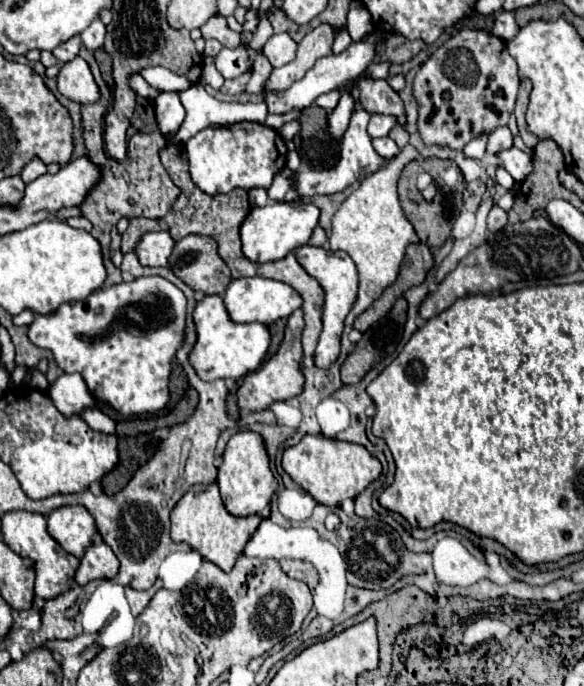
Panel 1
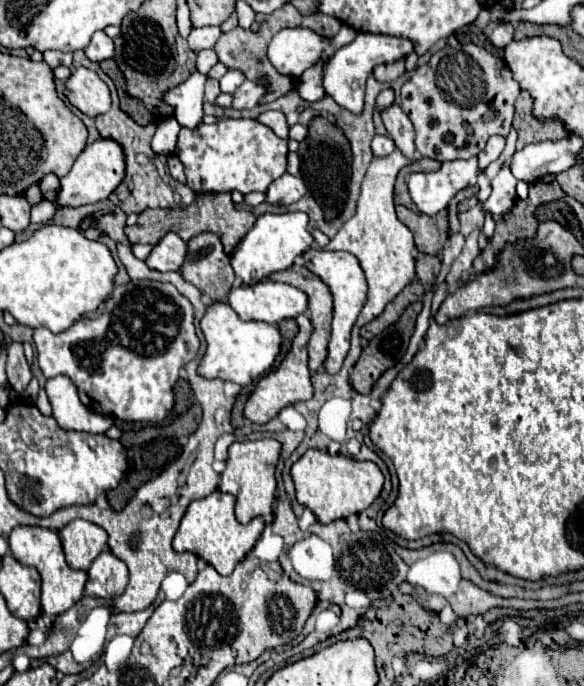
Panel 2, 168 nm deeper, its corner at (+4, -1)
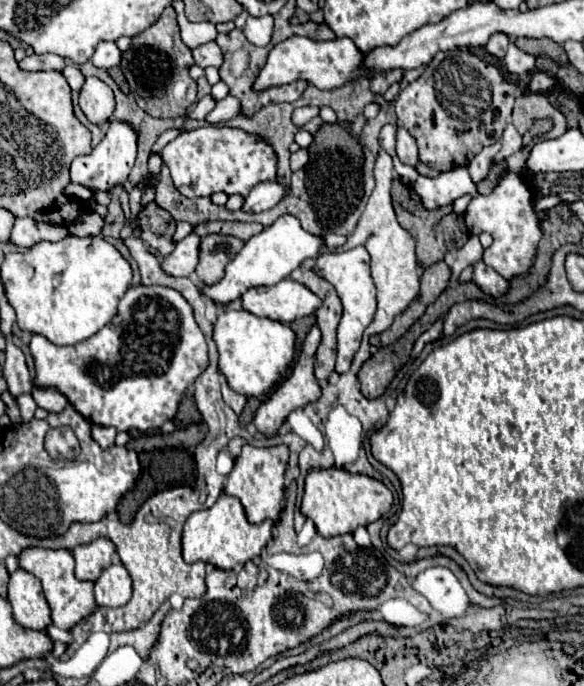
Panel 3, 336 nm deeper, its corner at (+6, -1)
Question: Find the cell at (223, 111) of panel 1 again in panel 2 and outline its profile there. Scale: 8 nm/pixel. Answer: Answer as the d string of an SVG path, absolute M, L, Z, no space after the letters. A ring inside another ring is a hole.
M196 71L190 75L188 81L166 91L164 101L174 107L174 117L182 127L194 129L202 123L202 117L204 117L204 111L202 111L204 83L206 83L206 75Z

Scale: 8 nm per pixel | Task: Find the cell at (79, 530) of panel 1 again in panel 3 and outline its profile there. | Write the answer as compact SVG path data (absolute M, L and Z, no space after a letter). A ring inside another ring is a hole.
M96 537L90 543L74 547L72 555L76 559L76 577L86 581L98 579L98 571L112 563L114 551L116 551L114 543L106 537Z

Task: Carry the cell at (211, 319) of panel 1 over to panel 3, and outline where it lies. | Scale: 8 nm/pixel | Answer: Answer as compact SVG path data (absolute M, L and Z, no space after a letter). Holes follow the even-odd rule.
M222 311L214 323L214 343L218 347L218 371L224 373L228 385L246 397L260 397L276 385L288 371L294 357L294 333L290 325L256 317L248 311Z

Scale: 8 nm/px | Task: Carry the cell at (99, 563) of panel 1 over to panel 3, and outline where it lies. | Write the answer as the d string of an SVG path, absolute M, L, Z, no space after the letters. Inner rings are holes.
M124 565L106 567L94 581L94 597L100 607L122 607L130 601L132 581Z

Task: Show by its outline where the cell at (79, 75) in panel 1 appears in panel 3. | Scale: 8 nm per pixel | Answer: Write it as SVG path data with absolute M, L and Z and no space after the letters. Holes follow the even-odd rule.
M86 77L80 89L78 105L90 123L100 125L100 123L106 123L114 111L114 93L98 77Z

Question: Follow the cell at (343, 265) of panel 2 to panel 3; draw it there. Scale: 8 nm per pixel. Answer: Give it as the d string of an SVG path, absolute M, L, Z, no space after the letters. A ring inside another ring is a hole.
M354 247L344 253L322 253L316 257L314 273L334 285L344 307L342 319L338 325L338 357L336 357L336 367L334 367L336 373L346 373L350 369L352 357L356 355L358 345L360 345L362 331L366 329L366 325L370 323L376 311L376 287L372 283L368 263L370 263L370 255L364 247Z

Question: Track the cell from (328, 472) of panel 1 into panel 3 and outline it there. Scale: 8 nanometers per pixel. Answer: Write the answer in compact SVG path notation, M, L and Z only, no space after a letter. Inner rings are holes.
M340 467L330 469L310 469L304 479L304 497L300 511L304 517L312 519L322 537L334 537L342 533L352 533L358 525L368 525L382 517L392 505L392 491L378 479L348 473Z

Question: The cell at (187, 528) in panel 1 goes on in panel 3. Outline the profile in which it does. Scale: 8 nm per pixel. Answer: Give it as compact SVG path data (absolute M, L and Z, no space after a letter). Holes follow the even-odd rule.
M222 493L210 509L194 511L186 519L184 531L182 531L184 561L186 563L204 561L204 563L212 563L218 569L230 571L234 565L238 565L238 563L244 565L246 561L250 561L262 553L262 549L266 547L266 543L272 537L272 525L274 523L270 519L266 519L258 525L248 523L242 503L236 497Z

